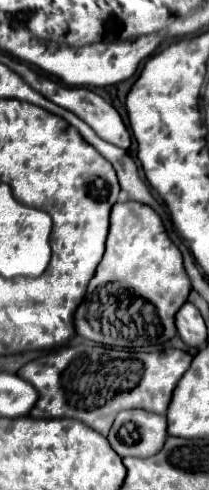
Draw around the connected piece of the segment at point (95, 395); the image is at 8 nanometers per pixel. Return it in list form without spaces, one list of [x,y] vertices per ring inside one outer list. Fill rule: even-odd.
[[[79,344],[79,346],[67,346],[57,352],[39,356],[31,360],[29,364],[25,364],[19,370],[19,374],[27,382],[31,382],[35,390],[39,392],[39,400],[31,410],[33,418],[73,418],[105,436],[119,410],[145,408],[153,414],[165,414],[171,402],[173,388],[191,366],[191,360],[193,360],[193,354],[177,350],[177,348],[167,348],[161,352],[129,352],[129,350],[117,350],[117,348],[109,348],[101,344],[99,346]]]

